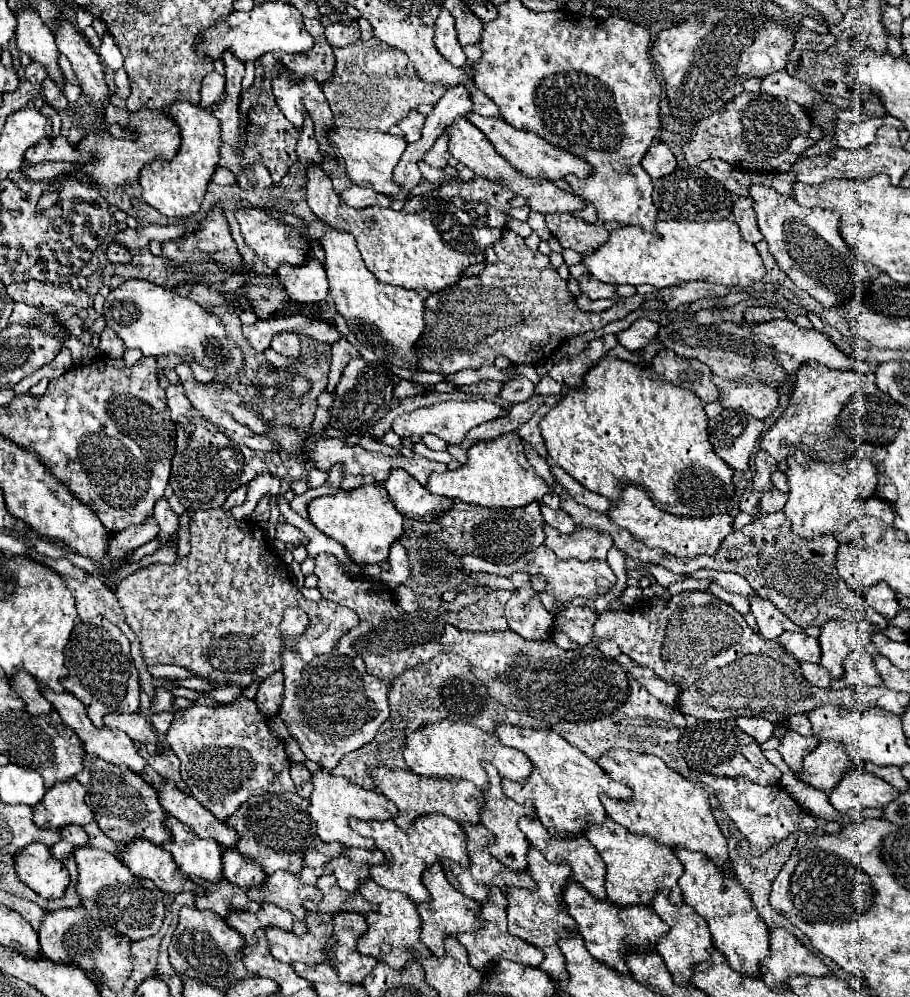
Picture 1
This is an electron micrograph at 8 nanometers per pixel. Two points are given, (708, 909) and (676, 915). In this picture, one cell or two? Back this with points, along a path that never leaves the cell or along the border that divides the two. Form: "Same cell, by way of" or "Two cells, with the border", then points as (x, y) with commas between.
Two cells, with the border (683, 901), (692, 906), (708, 923), (713, 947)

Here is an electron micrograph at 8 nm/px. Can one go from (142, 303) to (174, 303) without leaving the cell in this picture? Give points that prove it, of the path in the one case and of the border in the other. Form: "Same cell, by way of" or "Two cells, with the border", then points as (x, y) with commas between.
Same cell, by way of (158, 304)

